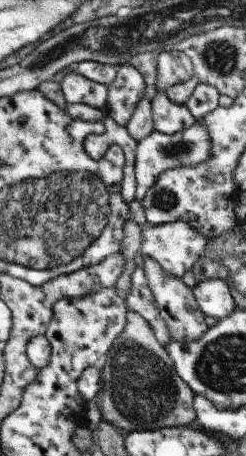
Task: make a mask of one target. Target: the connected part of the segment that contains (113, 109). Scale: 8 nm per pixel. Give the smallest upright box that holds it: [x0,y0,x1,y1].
[107,64,146,125]

